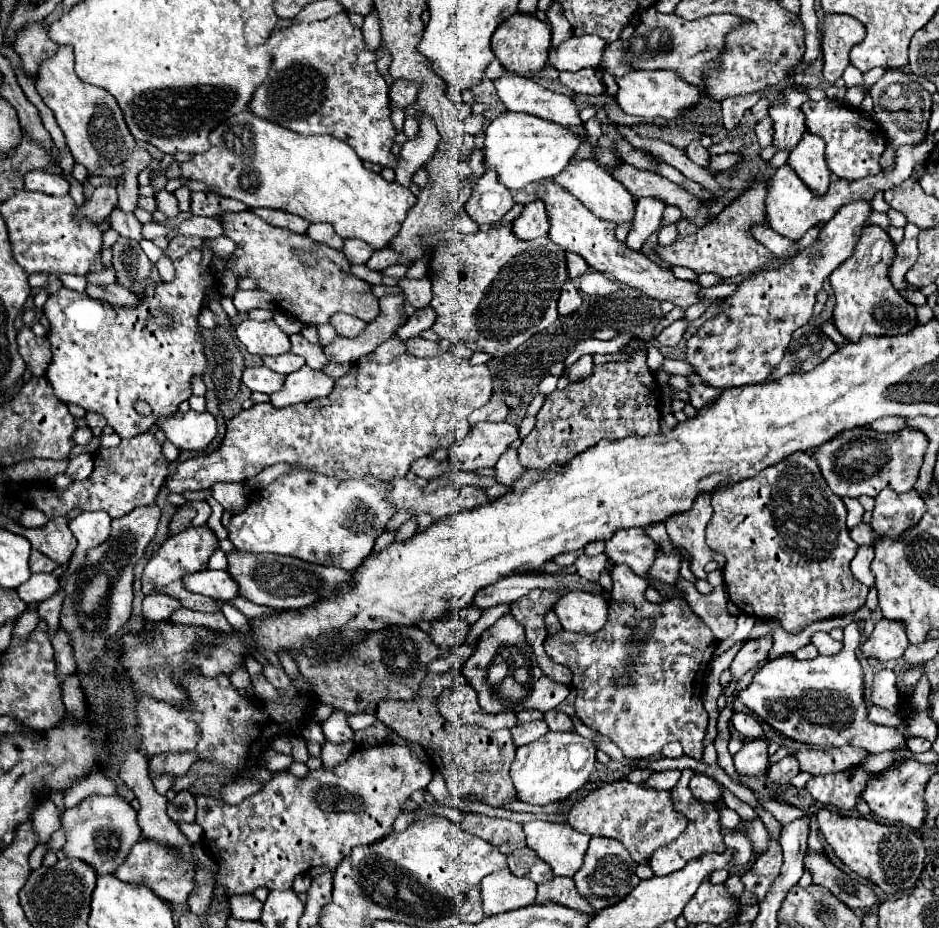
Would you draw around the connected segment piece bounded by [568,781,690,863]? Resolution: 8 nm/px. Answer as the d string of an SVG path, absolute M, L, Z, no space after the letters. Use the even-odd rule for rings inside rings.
M618 781L594 789L582 803L576 803L568 813L568 823L592 837L618 839L630 851L636 863L648 863L652 853L678 839L690 821L686 815L676 811L672 791L656 791L648 785Z

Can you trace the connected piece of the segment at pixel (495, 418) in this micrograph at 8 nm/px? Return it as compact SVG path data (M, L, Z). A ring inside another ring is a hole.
M494 397L494 399L486 405L475 409L471 413L469 423L473 426L481 421L500 422L506 419L506 415L508 415L506 403L504 403L502 399L498 399L498 397Z

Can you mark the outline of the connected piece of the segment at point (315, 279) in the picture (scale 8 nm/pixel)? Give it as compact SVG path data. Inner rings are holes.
M252 211L226 213L222 215L222 221L226 227L226 237L236 243L232 271L238 277L258 279L258 287L270 291L270 295L276 297L278 309L294 315L304 325L326 325L336 313L346 313L366 323L374 321L380 315L378 297L372 295L372 285L350 273L350 263L346 261L346 255L342 251L314 243L314 239L310 239L306 233L300 235L288 229L272 227L266 221L258 219ZM296 249L314 253L318 257L318 265L302 265L294 253Z

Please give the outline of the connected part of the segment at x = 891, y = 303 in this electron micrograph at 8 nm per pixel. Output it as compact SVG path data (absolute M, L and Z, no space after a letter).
M866 225L852 257L838 265L838 269L834 269L830 275L830 285L836 297L832 321L836 329L852 343L856 343L862 335L904 335L918 325L916 307L902 299L890 283L888 271L896 257L894 253L896 245L890 235L882 227Z

